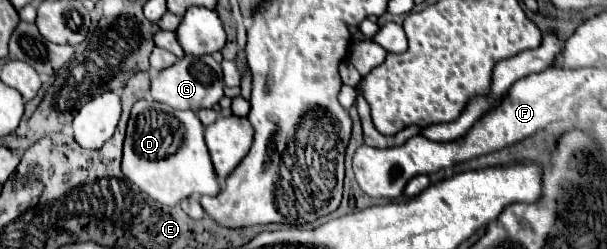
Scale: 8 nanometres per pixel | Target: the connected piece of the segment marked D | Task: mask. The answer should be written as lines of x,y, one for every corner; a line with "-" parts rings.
137,100
127,124
121,162
123,174
147,196
165,206
175,206
191,194
219,194
221,182
213,170
203,130
205,128
193,110
173,110
171,106
153,100

